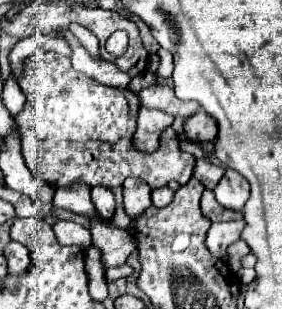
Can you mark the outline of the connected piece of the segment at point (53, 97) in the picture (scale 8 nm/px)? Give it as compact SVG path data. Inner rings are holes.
M38 53L24 59L22 73L18 77L18 85L26 95L24 109L16 117L22 157L34 179L42 179L52 187L62 187L74 181L82 181L90 187L102 185L108 189L120 187L124 179L138 177L144 179L152 189L168 185L168 181L178 181L186 185L194 171L194 157L190 153L180 151L180 139L172 127L166 127L160 135L160 147L154 153L142 153L134 147L136 133L136 117L140 109L138 95L130 89L118 89L102 85L78 71L70 65L70 57L58 53Z

